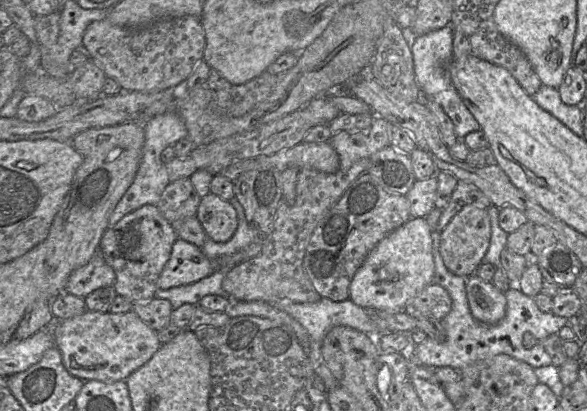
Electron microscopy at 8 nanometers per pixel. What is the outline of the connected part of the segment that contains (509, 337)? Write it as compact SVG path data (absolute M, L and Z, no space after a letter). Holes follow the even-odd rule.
M433 230L431 234L435 265L432 283L438 284L447 290L452 299L452 308L447 316L440 321L446 330L446 340L440 343L427 337L424 342L416 345L416 348L414 348L413 356L420 361L421 366L432 369L452 367L460 371L470 364L499 354L507 354L529 364L533 368L552 365L552 359L546 352L543 342L548 336L559 333L562 327L569 324L569 319L558 316L553 312L541 311L536 305L534 298L522 293L517 285L512 285L505 292L507 301L506 314L501 321L495 324L487 324L476 320L470 311L467 299L467 278L450 272L442 260L439 251L440 234L441 232L437 230ZM527 332L536 339L536 344L532 348L526 348L523 345L524 334Z

